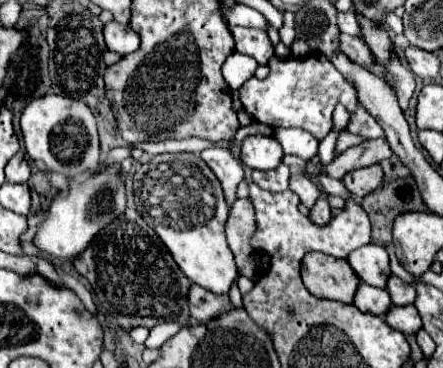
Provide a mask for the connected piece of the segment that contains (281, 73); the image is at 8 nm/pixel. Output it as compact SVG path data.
M311 53L307 57L271 57L269 61L269 67L271 67L271 73L267 79L257 79L257 77L251 77L249 81L243 83L243 87L239 89L241 93L241 103L243 103L243 109L259 123L265 123L273 129L279 129L279 127L293 127L297 125L299 129L305 129L309 131L317 141L321 141L333 127L331 123L331 115L333 115L333 109L337 103L349 107L349 111L355 111L357 109L357 95L355 95L355 89L343 79L343 75L331 65L331 61L321 55L321 53Z

